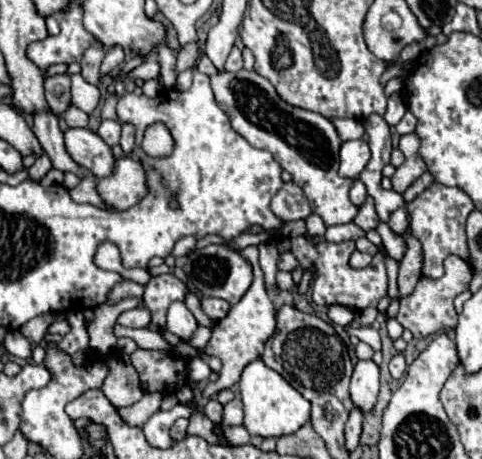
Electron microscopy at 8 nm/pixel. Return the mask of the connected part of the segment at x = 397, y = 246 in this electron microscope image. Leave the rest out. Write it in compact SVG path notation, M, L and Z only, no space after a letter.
M379 224L377 232L379 232L379 236L383 238L383 244L385 244L387 254L389 254L393 260L397 260L397 262L399 262L399 260L405 256L405 250L407 250L405 236L395 234L387 224Z

